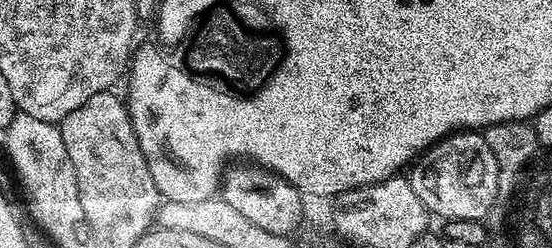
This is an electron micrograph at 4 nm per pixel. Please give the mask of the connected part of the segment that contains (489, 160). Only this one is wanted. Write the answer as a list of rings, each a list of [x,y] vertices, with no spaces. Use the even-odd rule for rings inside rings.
[[[459,130],[456,134],[441,138],[424,156],[413,163],[408,177],[416,196],[420,196],[420,204],[424,204],[424,208],[431,215],[439,214],[442,220],[485,219],[485,214],[493,208],[494,201],[500,197],[496,156],[492,156],[485,137],[472,130]]]

